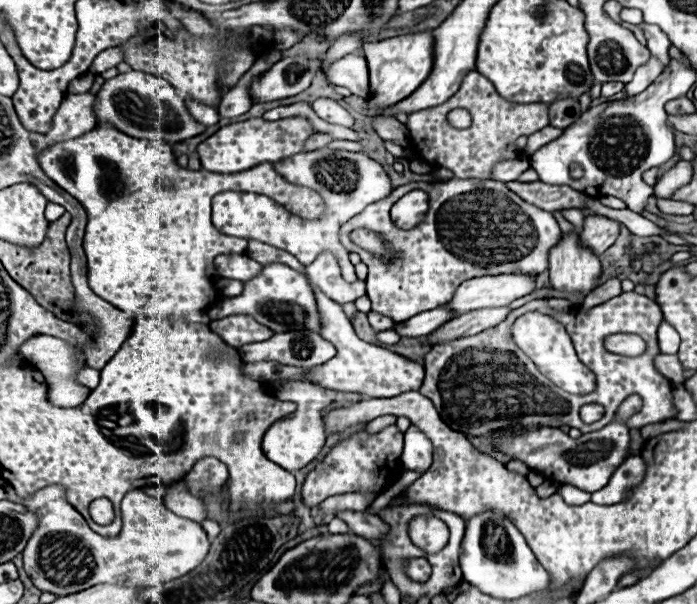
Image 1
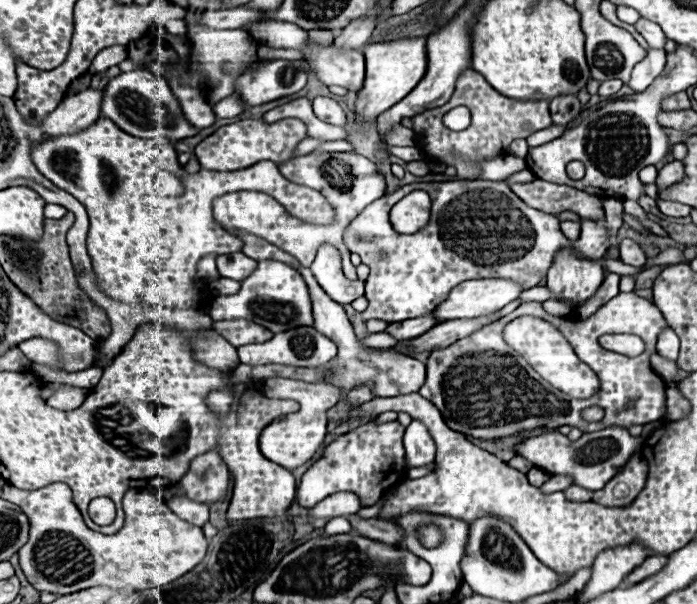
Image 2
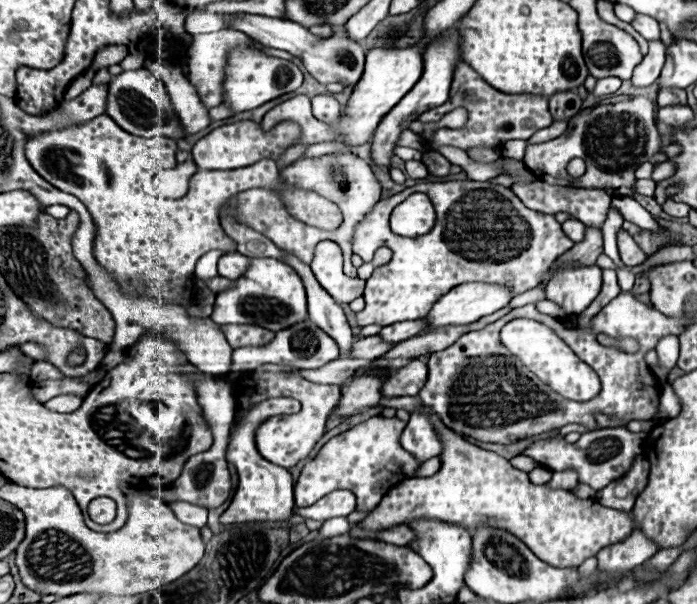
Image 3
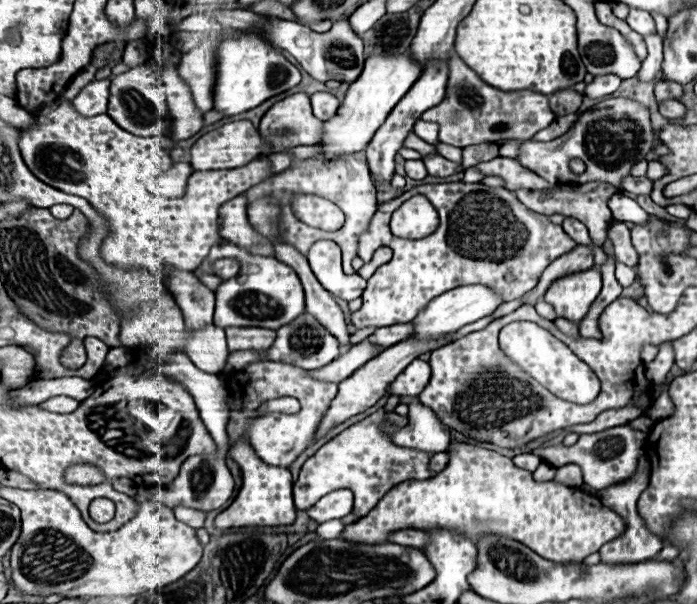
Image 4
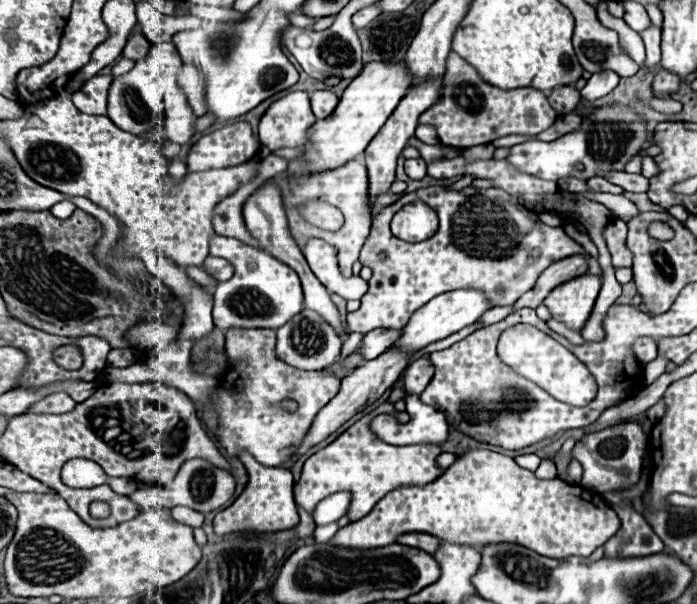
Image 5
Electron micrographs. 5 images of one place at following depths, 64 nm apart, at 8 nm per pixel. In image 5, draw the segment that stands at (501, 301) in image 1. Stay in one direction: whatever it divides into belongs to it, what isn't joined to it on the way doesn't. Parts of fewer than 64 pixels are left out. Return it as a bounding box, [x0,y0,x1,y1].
[392,288,490,354]

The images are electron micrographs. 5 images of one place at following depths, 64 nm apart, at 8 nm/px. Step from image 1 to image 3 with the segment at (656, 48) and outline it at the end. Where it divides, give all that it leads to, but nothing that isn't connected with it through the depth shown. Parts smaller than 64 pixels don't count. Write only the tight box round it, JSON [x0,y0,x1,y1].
[630,14,660,40]

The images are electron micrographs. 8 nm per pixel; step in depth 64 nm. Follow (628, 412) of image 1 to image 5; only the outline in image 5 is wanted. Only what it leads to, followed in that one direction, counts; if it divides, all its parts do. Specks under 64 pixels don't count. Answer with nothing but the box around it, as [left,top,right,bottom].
[572,422,646,492]

